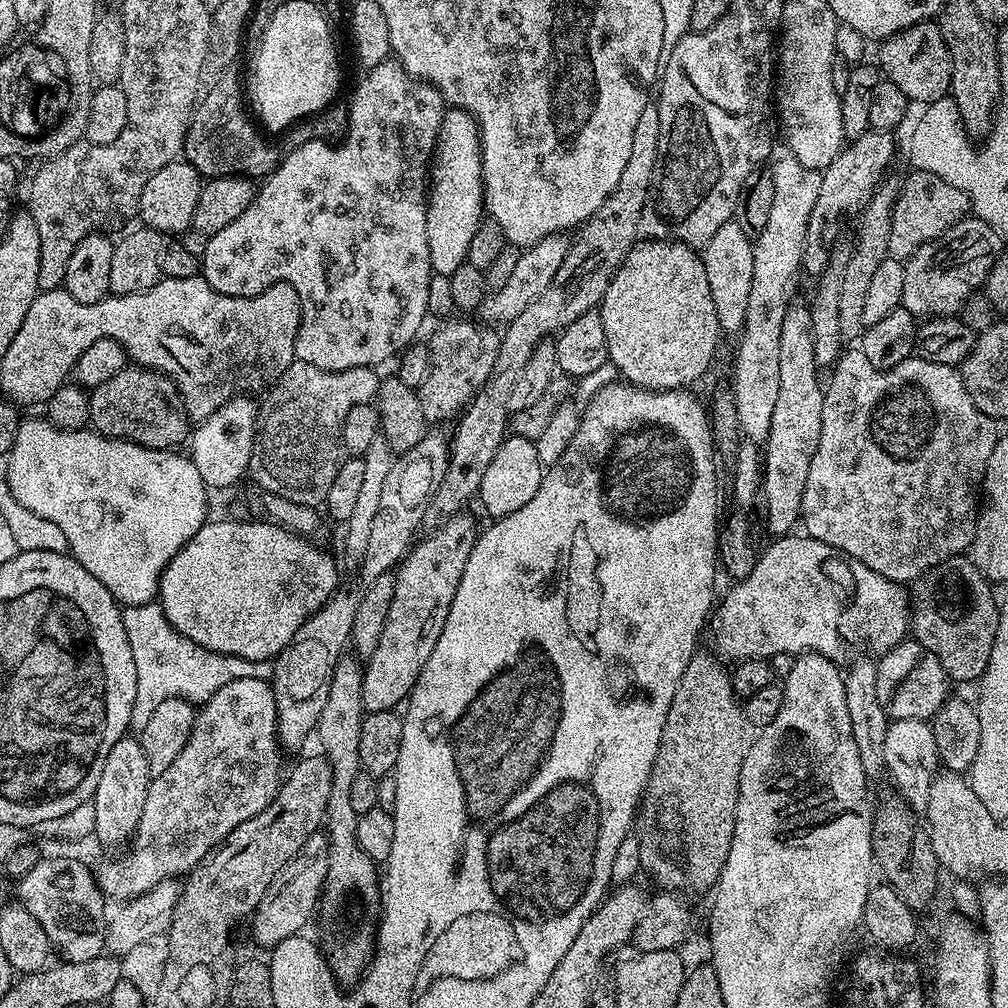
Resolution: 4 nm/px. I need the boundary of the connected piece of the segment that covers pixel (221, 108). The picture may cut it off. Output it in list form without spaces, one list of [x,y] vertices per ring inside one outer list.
[[[241,82],[221,83],[218,90],[212,92],[208,100],[199,101],[193,111],[182,156],[200,171],[201,177],[239,174],[249,178],[267,178],[272,175],[268,169],[268,150],[274,145],[273,141],[265,135],[253,113],[246,107],[246,92],[242,89]]]

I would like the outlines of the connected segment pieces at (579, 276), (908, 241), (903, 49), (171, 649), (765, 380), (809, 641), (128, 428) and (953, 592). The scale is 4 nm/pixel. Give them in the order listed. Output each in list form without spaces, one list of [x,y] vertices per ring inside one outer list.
[[[649,102],[638,118],[636,129],[634,129],[634,143],[630,145],[630,158],[627,159],[626,166],[622,169],[622,178],[618,178],[618,186],[614,186],[614,190],[606,198],[606,202],[602,202],[602,206],[598,206],[594,215],[589,220],[584,221],[578,232],[580,237],[571,241],[562,266],[558,266],[558,274],[554,274],[554,282],[550,282],[546,291],[534,302],[530,302],[530,306],[526,306],[526,310],[522,310],[522,314],[518,314],[518,318],[514,318],[503,329],[504,337],[500,340],[500,349],[496,352],[488,381],[481,388],[479,385],[479,388],[475,391],[467,405],[468,410],[461,418],[460,425],[456,428],[456,437],[451,437],[446,474],[443,475],[442,482],[439,484],[433,500],[435,511],[442,512],[444,516],[455,515],[457,512],[463,511],[471,499],[472,501],[475,499],[480,491],[482,474],[486,474],[486,466],[490,466],[494,454],[498,454],[498,446],[508,434],[511,411],[509,406],[510,395],[511,391],[514,390],[514,382],[518,378],[518,374],[522,374],[522,366],[530,358],[530,354],[541,340],[559,333],[560,329],[570,326],[570,322],[574,322],[574,318],[578,318],[578,314],[593,311],[601,303],[606,290],[610,286],[613,274],[620,268],[622,261],[627,258],[633,244],[637,243],[638,237],[641,235],[641,233],[639,234],[640,219],[643,218],[644,207],[648,204],[648,191],[651,188],[653,191],[654,181],[658,176],[659,133],[658,103]]]
[[[909,171],[904,184],[899,185],[892,221],[890,222],[890,246],[888,255],[894,260],[909,260],[911,256],[926,242],[934,242],[946,230],[953,228],[959,220],[969,215],[968,196],[958,186],[950,186],[938,174]]]
[[[925,22],[915,24],[879,45],[880,60],[878,67],[910,102],[916,100],[920,106],[933,104],[935,100],[945,99],[952,87],[952,63],[950,50],[946,50],[946,42],[942,42],[939,23]]]
[[[159,603],[134,604],[123,609],[126,638],[130,638],[130,654],[134,654],[134,666],[138,686],[132,711],[131,727],[139,730],[150,722],[156,707],[167,700],[203,702],[209,700],[226,682],[238,678],[258,678],[271,681],[272,660],[247,660],[228,656],[224,652],[211,652],[203,644],[195,644],[172,627]]]
[[[785,155],[776,165],[771,165],[773,176],[774,202],[771,203],[770,218],[760,236],[755,237],[752,253],[754,254],[753,282],[750,296],[747,299],[745,320],[738,332],[740,345],[736,348],[736,365],[732,368],[732,385],[730,391],[737,406],[739,433],[745,441],[762,446],[770,434],[770,418],[774,418],[774,406],[778,403],[778,345],[782,339],[782,318],[786,318],[786,310],[790,303],[788,287],[796,276],[796,268],[801,267],[804,259],[804,246],[808,242],[808,223],[814,210],[814,202],[818,202],[821,173],[814,168],[802,166],[792,155]]]
[[[789,534],[773,539],[773,544],[764,553],[759,553],[750,576],[731,585],[733,588],[728,592],[728,601],[721,606],[720,617],[716,620],[715,651],[725,661],[773,658],[779,652],[803,654],[811,651],[821,652],[828,660],[840,660],[840,628],[847,626],[848,616],[844,613],[844,604],[840,601],[831,578],[824,573],[824,563],[828,560],[830,549],[813,536],[796,535]]]
[[[126,366],[118,370],[114,378],[91,389],[88,414],[91,427],[103,436],[133,440],[147,448],[172,450],[190,436],[188,412],[175,380],[155,368]]]
[[[967,555],[942,562],[938,570],[927,572],[910,588],[911,639],[917,640],[946,670],[949,681],[979,681],[990,662],[994,638],[998,634],[998,618],[1002,608],[996,605],[993,585]]]

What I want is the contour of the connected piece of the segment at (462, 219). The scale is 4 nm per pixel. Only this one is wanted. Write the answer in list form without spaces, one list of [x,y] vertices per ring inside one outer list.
[[[462,108],[445,111],[436,135],[430,161],[430,183],[426,188],[426,242],[430,246],[432,271],[447,278],[468,258],[470,238],[485,219],[484,170],[480,157],[480,125],[475,116]]]

